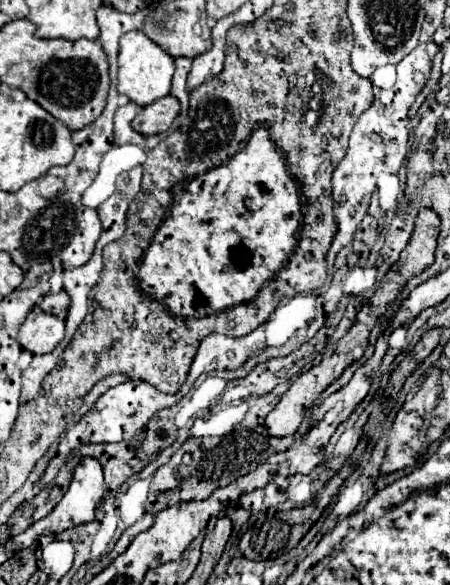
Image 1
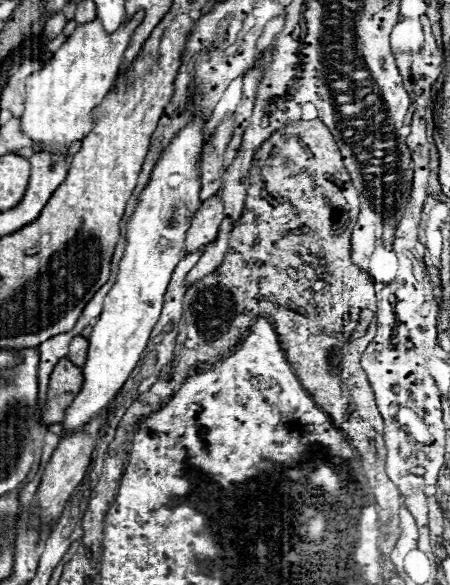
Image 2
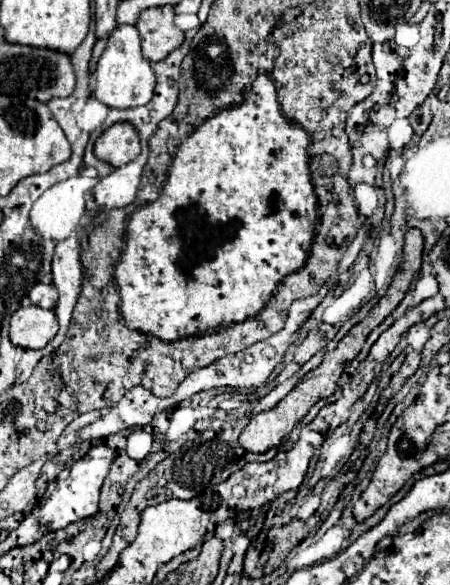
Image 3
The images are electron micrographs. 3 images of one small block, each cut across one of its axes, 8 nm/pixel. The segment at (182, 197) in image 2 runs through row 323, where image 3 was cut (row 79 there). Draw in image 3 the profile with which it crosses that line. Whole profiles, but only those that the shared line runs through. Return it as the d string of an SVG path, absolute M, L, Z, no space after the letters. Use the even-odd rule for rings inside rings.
M134 26L116 28L110 34L108 44L98 60L98 66L96 66L94 96L106 106L122 110L122 108L134 108L134 106L148 104L152 100L154 86L156 86L156 72L150 66L150 62L144 60L140 54L138 30Z

